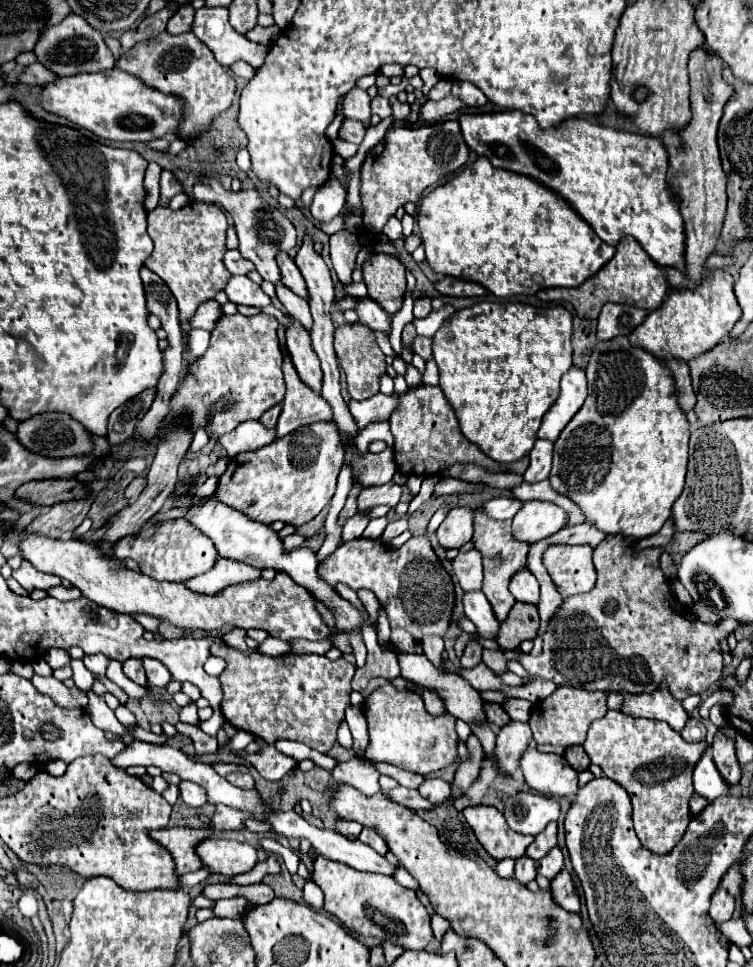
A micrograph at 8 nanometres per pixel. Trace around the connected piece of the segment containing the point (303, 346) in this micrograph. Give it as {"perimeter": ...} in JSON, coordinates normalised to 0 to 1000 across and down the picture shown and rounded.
{"perimeter":[[[397,332],[381,336],[381,363],[405,398],[410,398],[416,404],[426,404],[424,371],[416,365],[410,342]]]}

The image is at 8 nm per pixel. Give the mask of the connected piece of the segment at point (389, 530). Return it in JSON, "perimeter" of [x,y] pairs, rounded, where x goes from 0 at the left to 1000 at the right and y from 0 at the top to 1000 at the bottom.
{"perimeter":[[[538,536],[529,537],[522,540],[517,540],[513,547],[510,548],[506,556],[510,560],[517,560],[522,556],[530,554],[542,547],[542,539]]]}

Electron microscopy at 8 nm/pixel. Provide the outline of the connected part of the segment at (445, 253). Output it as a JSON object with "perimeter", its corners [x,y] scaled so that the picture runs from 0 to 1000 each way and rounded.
{"perimeter":[[[636,162],[604,185],[578,193],[559,208],[554,229],[567,272],[578,282],[631,291],[660,307],[710,305],[729,297],[769,297],[817,264],[817,255],[803,253],[750,206],[732,200],[732,195],[713,191],[713,187],[703,183],[657,175],[647,162]]]}

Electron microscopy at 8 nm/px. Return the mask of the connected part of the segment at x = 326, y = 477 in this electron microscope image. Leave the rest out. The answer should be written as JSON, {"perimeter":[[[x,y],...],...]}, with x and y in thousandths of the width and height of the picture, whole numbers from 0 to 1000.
{"perimeter":[[[445,437],[400,442],[373,454],[365,454],[349,464],[307,473],[299,489],[291,493],[283,514],[325,531],[336,539],[352,543],[376,539],[378,543],[397,545],[418,537],[440,518],[448,491],[456,483],[456,468]]]}

